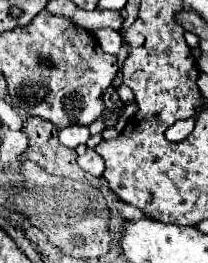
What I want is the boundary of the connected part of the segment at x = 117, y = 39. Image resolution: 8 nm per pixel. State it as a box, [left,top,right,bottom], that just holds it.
[96,29,122,55]

